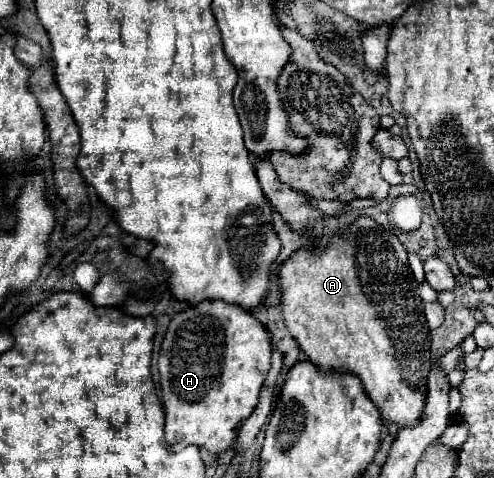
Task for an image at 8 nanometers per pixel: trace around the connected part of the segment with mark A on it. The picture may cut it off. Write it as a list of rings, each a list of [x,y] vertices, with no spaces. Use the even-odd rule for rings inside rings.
[[[360,217],[334,237],[326,251],[320,249],[300,249],[288,263],[278,269],[278,279],[282,287],[282,309],[284,323],[290,335],[296,339],[302,353],[322,371],[352,373],[360,377],[366,395],[378,407],[382,423],[396,425],[398,429],[416,427],[422,419],[426,403],[426,379],[434,359],[440,359],[450,351],[458,339],[470,335],[476,329],[474,311],[478,309],[478,293],[470,287],[470,277],[456,275],[456,299],[446,309],[446,319],[442,327],[430,331],[422,299],[418,295],[418,281],[408,265],[408,253],[398,237],[386,231],[382,225],[368,217]]]

